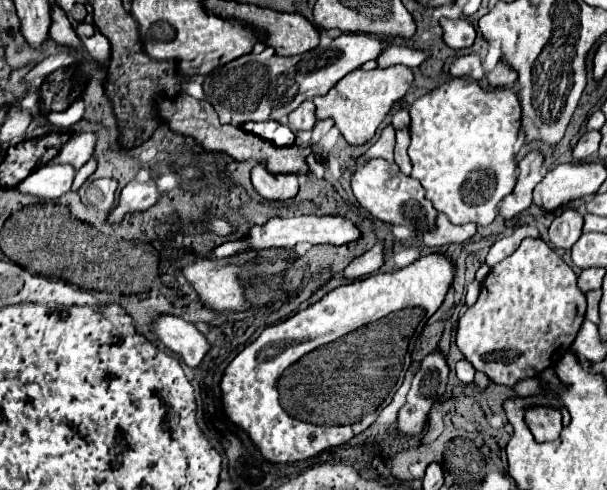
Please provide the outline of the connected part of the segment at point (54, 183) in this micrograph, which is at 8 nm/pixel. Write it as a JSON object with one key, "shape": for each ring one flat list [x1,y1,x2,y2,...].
{"shape":[[46,164,34,170,26,180,22,180,16,190,20,194,30,194,38,198,60,198,66,194,74,180,74,168,62,164]]}

